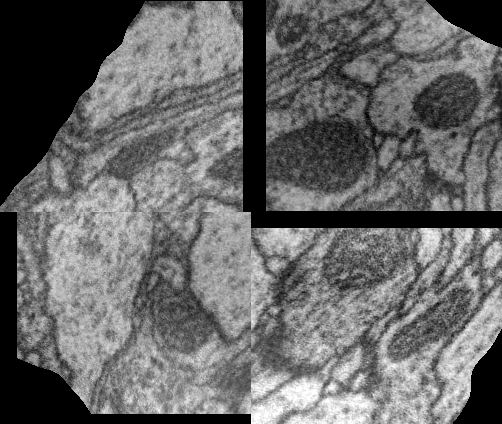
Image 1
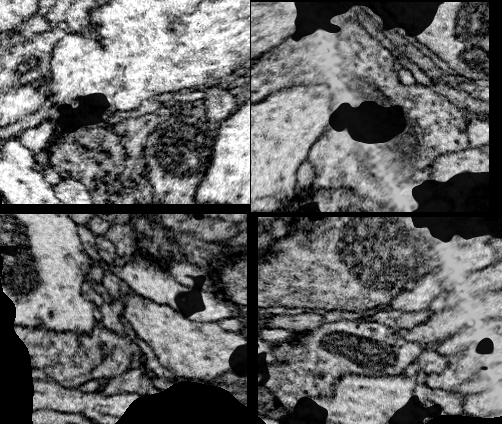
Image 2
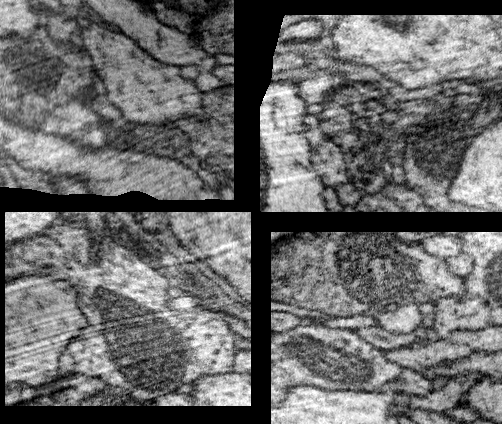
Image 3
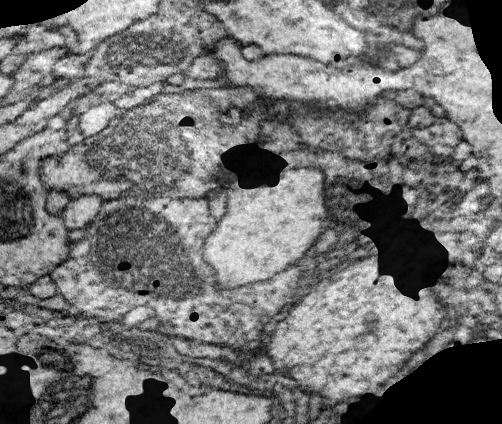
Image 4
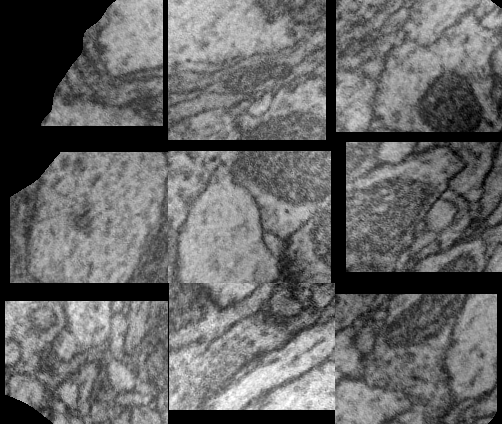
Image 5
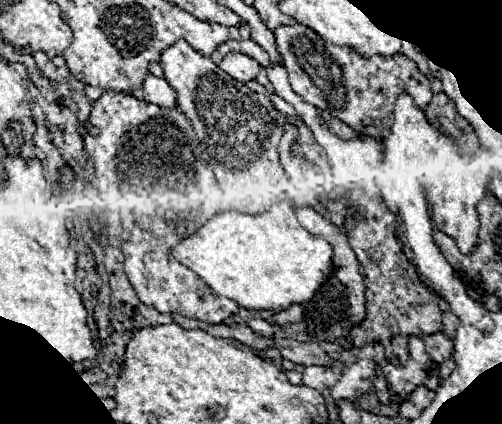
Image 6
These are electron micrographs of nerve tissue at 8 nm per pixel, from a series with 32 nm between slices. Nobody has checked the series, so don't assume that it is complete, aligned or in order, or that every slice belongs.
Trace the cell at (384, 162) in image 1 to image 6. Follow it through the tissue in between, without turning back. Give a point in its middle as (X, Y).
(157, 89)

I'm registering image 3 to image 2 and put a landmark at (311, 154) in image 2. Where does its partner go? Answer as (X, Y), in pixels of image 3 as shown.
(70, 348)

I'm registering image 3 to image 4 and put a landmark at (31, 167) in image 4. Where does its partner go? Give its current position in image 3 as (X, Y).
(476, 302)

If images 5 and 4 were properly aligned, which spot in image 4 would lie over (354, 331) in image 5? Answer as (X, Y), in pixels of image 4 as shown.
(204, 79)

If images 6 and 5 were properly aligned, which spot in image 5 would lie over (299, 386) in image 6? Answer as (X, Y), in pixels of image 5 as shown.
(109, 310)

